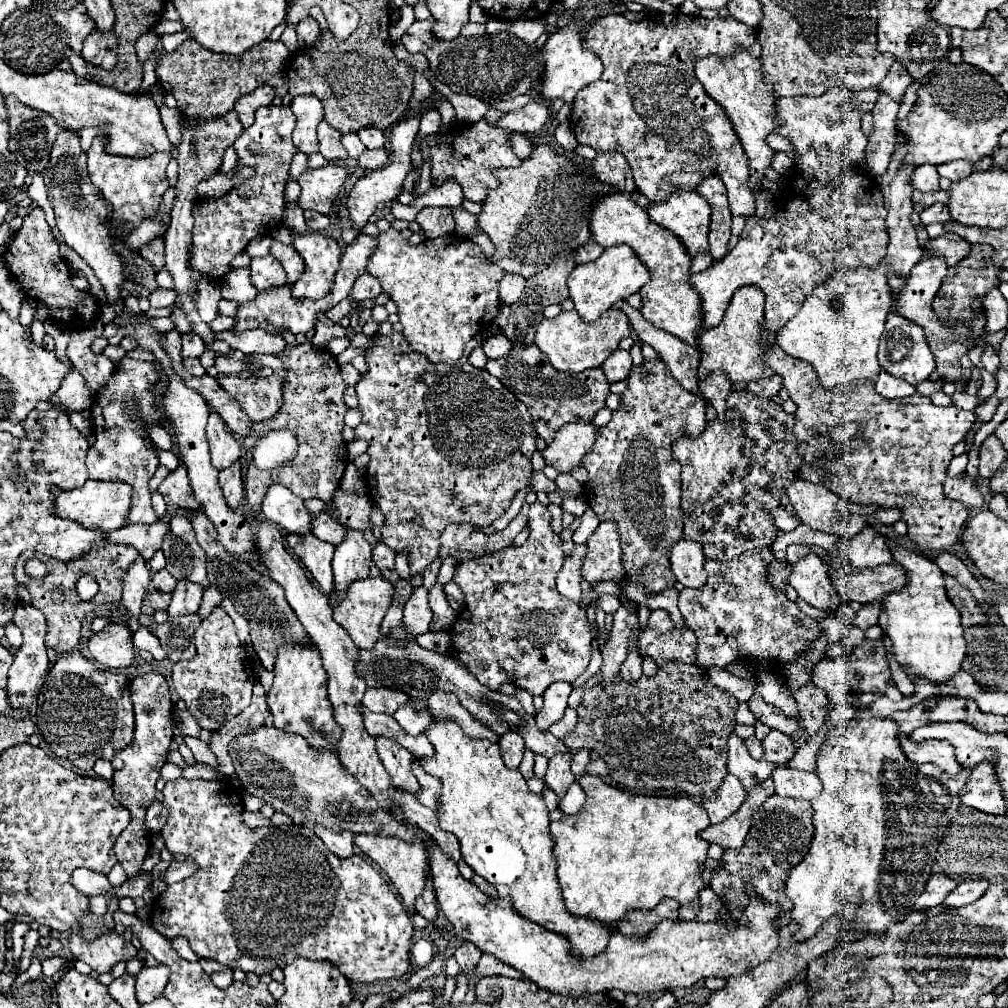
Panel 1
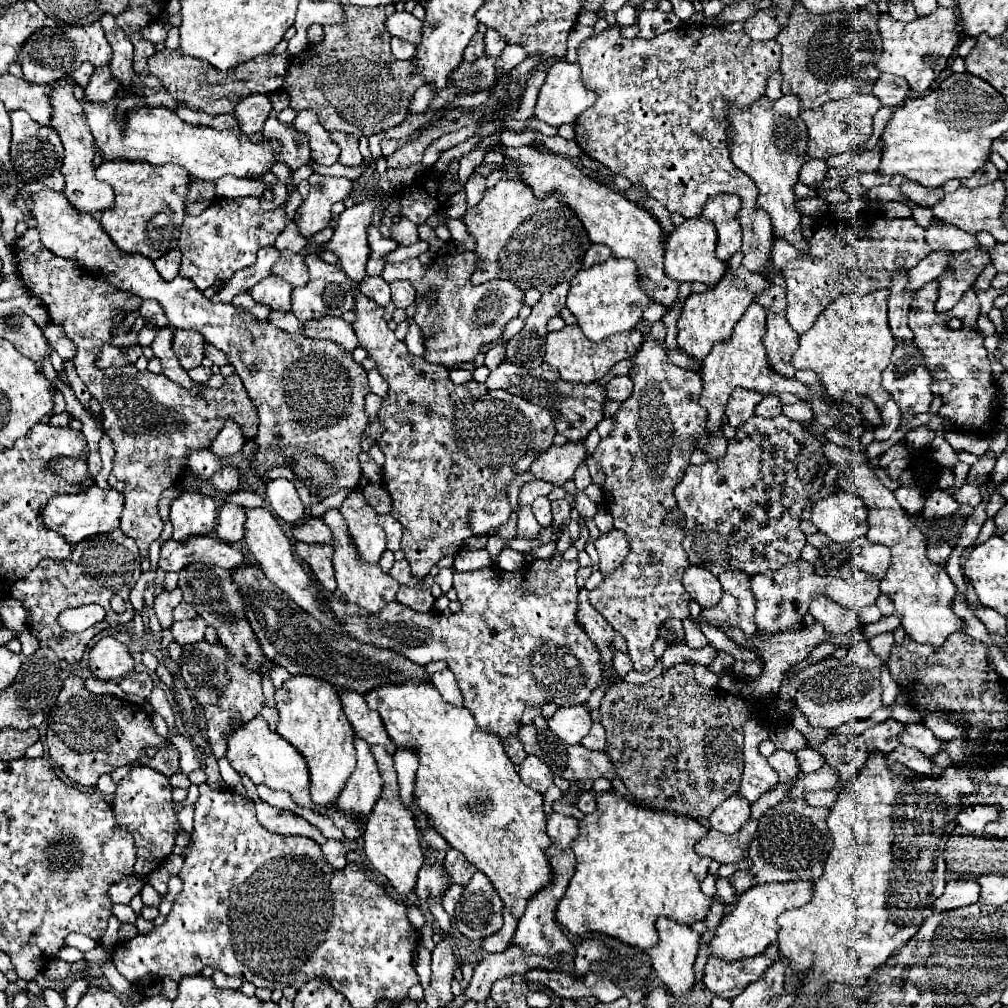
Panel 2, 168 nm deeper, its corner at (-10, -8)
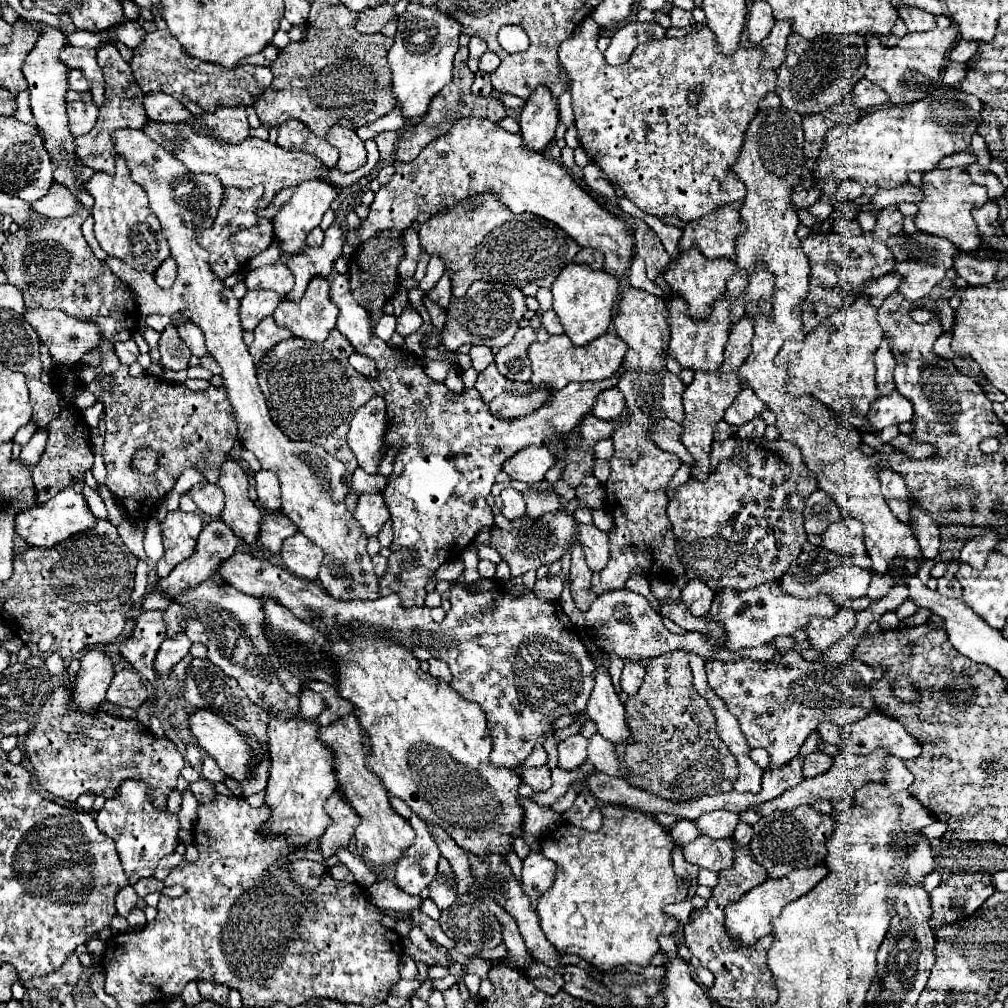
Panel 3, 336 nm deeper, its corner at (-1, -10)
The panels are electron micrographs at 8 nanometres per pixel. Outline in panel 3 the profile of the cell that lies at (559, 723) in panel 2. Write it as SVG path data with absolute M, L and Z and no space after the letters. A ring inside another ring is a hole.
M581 733L561 741L557 745L557 749L559 749L559 767L571 771L571 769L583 765L585 763L585 745L587 745L587 739Z

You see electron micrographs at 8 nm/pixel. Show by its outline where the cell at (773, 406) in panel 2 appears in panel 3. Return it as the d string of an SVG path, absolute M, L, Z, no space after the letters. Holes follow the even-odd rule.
M755 417L753 421L749 421L749 423L745 423L745 425L739 427L737 437L745 437L745 439L753 439L755 441L755 439L763 437L765 429L767 429L767 423L763 421L763 417Z

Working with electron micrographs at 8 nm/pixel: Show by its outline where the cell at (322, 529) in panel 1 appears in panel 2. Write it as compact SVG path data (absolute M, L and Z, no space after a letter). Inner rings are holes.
M318 517L304 519L300 525L292 527L292 537L296 541L306 541L306 543L332 543L332 531L330 527L324 525L324 521Z

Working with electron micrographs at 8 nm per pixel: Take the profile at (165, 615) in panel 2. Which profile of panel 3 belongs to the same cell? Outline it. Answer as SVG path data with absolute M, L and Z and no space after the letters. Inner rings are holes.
M145 611L137 617L133 635L121 645L121 655L151 683L157 683L153 669L155 653L165 639L165 611Z

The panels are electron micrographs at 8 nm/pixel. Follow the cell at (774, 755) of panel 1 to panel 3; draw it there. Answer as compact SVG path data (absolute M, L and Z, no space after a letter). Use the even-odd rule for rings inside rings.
M815 751L815 753L811 753L803 759L803 769L801 771L803 771L805 777L817 777L817 775L825 773L831 765L833 765L833 759L829 755L825 755L821 751Z

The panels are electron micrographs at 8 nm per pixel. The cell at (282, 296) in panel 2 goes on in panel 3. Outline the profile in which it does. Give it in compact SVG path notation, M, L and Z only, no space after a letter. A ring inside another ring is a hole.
M267 289L247 291L245 297L241 299L241 307L239 307L241 327L243 329L255 329L261 319L275 313L279 301L281 301L281 295L267 291Z

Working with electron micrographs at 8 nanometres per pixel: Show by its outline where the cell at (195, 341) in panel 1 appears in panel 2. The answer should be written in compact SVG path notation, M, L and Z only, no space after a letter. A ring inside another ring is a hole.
M182 329L174 331L172 349L174 349L174 355L178 357L180 365L186 371L194 369L202 363L202 359L204 359L202 347L204 347L204 339L198 331L182 331Z

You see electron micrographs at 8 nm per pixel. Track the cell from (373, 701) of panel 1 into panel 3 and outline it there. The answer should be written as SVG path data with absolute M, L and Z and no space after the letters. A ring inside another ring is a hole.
M329 635L329 639L333 641L329 653L337 659L341 677L337 691L357 705L357 719L371 741L369 767L379 775L383 787L393 797L403 799L421 821L445 829L461 849L479 859L487 859L489 853L497 853L505 859L509 849L513 849L513 833L523 827L525 817L519 803L521 777L511 769L495 769L489 763L493 739L479 705L457 697L449 685L421 671L419 661L399 643L365 643L361 637L355 637L353 643L345 643L333 635Z

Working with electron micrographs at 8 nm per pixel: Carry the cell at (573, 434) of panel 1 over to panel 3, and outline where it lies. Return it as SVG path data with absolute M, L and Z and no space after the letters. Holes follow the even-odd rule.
M541 445L541 447L525 447L521 449L521 453L515 453L515 457L511 457L503 465L503 471L511 475L511 479L535 485L545 477L545 473L553 465L555 465L555 457L551 449Z

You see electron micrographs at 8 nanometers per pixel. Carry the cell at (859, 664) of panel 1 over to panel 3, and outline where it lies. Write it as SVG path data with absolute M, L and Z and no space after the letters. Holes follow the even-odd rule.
M789 651L769 667L761 667L751 659L737 663L707 661L707 681L741 723L749 745L769 751L773 767L781 767L793 759L803 741L821 723L829 721L843 727L865 719L875 709L871 697L873 669L859 659L847 663L813 663L805 661L797 651Z

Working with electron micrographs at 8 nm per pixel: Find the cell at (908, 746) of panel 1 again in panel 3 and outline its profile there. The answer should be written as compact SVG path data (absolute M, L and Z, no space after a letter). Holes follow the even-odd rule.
M877 749L877 751L867 753L867 755L851 755L851 753L839 755L829 771L825 771L825 773L813 777L813 779L803 779L801 785L785 791L781 797L777 797L777 799L773 799L773 801L767 801L767 803L757 805L755 809L757 809L761 815L769 815L769 813L775 811L775 809L789 811L789 809L795 809L795 807L799 807L799 805L811 805L811 803L817 801L817 799L827 799L827 801L831 801L831 799L837 799L837 797L853 797L855 791L861 789L863 785L867 785L867 783L879 783L879 781L885 777L885 773L887 773L887 769L885 769L887 757L891 757L891 753L889 753L887 749Z

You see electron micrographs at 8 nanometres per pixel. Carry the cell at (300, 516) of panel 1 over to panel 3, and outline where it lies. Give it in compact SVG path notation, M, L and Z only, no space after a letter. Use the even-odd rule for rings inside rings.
M259 471L255 475L255 487L257 487L257 501L263 509L267 511L279 511L281 509L281 491L279 491L279 481L275 473L269 471Z

